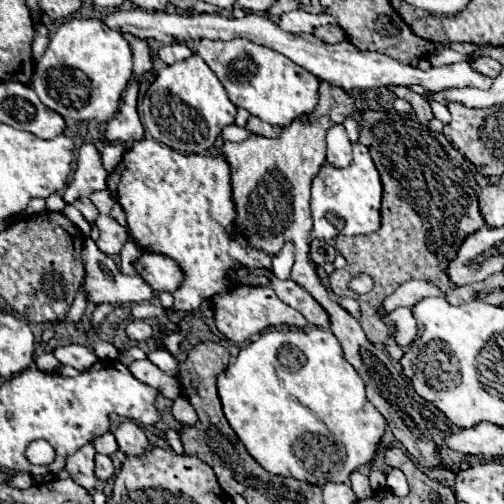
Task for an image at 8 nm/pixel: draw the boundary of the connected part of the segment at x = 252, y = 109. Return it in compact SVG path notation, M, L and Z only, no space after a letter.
M202 39L196 47L196 53L216 73L236 107L246 109L250 115L256 115L270 125L288 127L292 121L310 115L318 105L320 79L270 47L262 47L244 39Z

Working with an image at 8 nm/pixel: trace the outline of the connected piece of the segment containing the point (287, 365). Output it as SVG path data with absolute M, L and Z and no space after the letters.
M272 329L262 333L218 377L218 395L230 427L258 463L272 463L272 473L282 477L292 477L292 473L308 469L304 481L320 487L326 483L344 483L352 471L370 463L386 429L384 417L366 399L364 381L344 359L342 347L330 329Z

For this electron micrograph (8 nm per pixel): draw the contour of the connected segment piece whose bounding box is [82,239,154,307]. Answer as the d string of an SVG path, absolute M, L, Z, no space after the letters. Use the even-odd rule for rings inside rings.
M88 239L84 249L82 249L82 263L86 267L86 277L84 277L86 299L90 303L94 303L94 305L110 303L110 305L124 307L124 305L130 305L130 303L148 301L154 295L152 287L140 275L126 275L126 273L122 273L122 269L118 269L118 265L114 263L114 259L110 255L102 253L92 239Z

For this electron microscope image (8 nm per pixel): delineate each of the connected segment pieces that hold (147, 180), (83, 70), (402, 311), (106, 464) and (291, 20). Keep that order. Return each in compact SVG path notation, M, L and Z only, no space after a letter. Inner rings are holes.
M140 139L108 175L108 189L126 211L134 241L144 251L172 257L184 269L186 279L174 295L174 311L200 311L202 301L226 289L224 273L236 261L248 269L272 267L266 253L256 253L242 237L234 237L230 169L222 155L180 155L164 143Z
M74 17L60 25L38 61L32 87L40 101L64 119L106 123L118 111L122 91L132 77L132 51L122 33L94 17Z
M398 307L392 313L392 321L396 323L396 333L394 333L396 343L400 347L408 347L418 335L418 321L414 319L412 309L410 307Z
M100 453L96 455L96 471L94 473L102 481L106 481L106 479L110 479L114 475L114 465L112 465L108 455L100 455Z
M302 9L284 13L284 15L280 17L280 27L282 27L286 33L292 33L292 35L313 33L315 28L325 24L339 26L337 20L329 14L312 15L312 13L302 11Z

